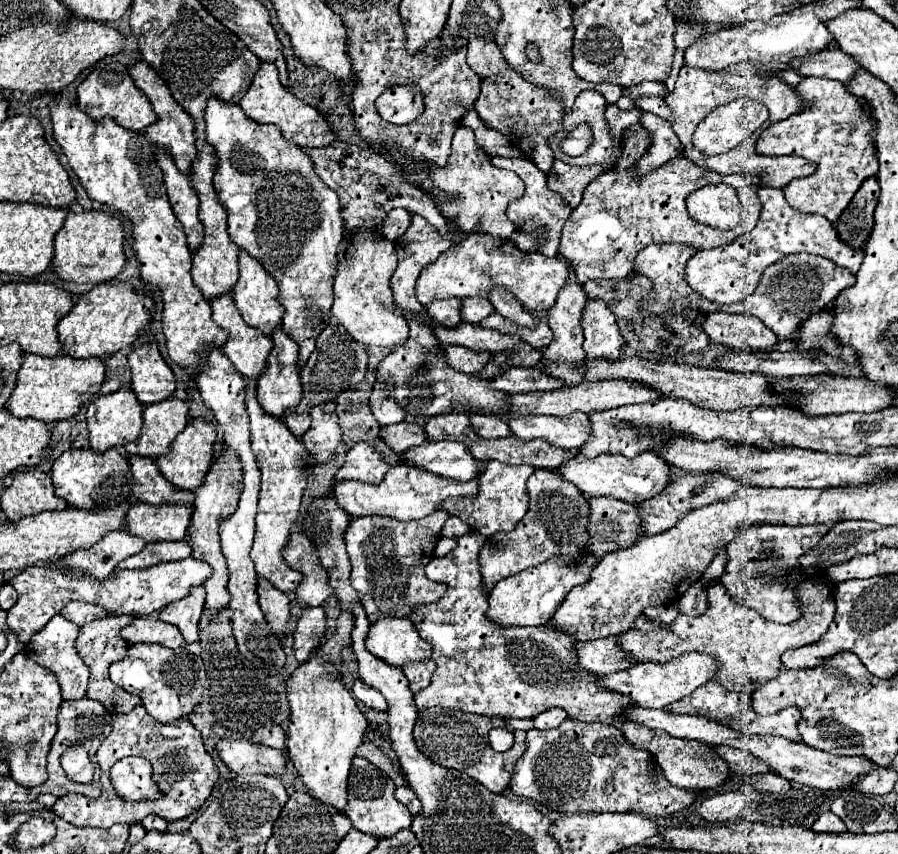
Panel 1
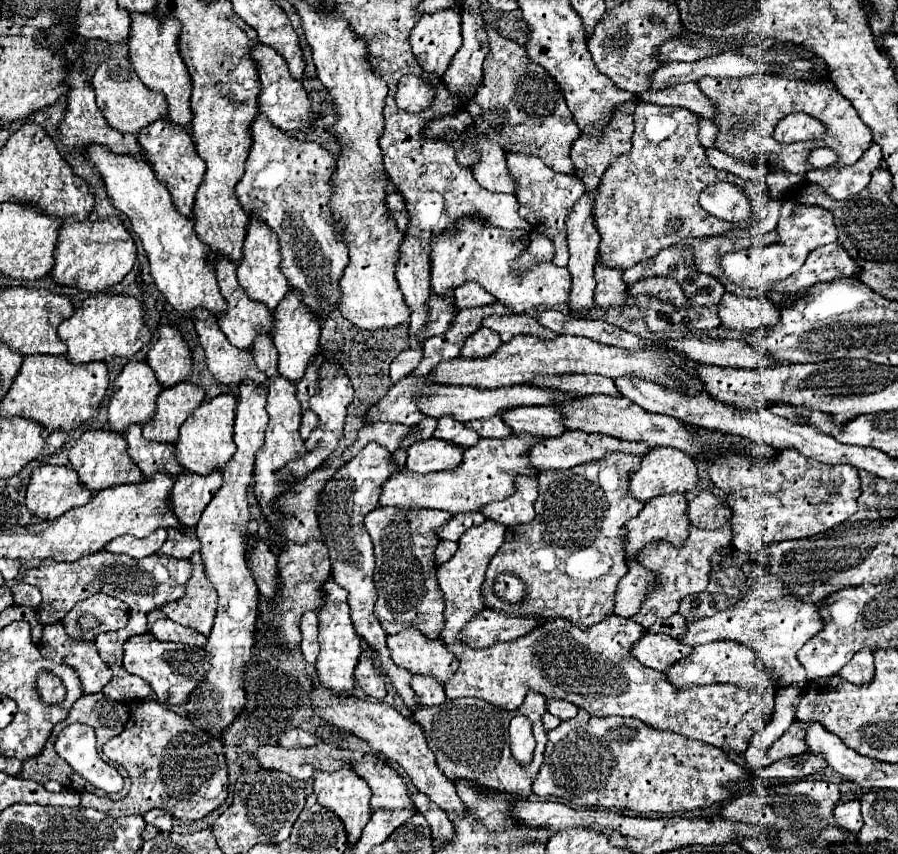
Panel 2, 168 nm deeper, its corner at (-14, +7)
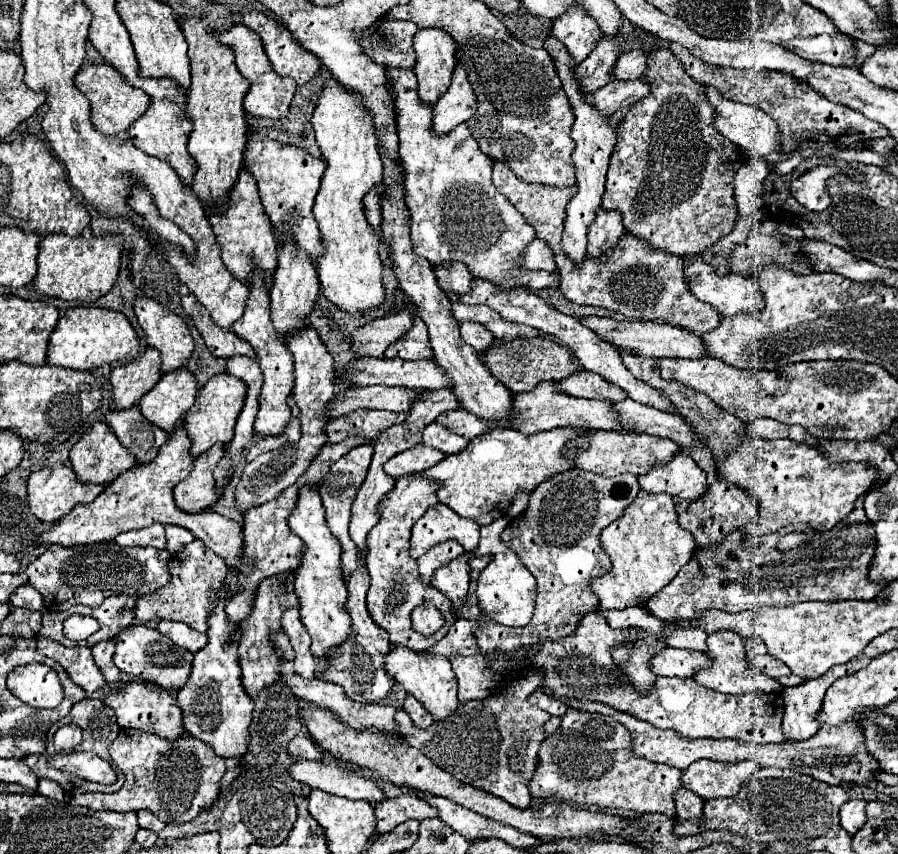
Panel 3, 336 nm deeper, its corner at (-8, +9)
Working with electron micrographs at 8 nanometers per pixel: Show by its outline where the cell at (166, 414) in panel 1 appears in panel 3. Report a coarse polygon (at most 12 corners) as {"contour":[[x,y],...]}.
{"contour":[[182,367],[140,399],[152,425],[172,433],[194,405],[196,377]]}

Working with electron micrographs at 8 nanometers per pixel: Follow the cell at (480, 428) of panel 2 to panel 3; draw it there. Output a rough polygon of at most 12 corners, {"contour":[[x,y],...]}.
{"contour":[[466,409],[448,411],[436,421],[468,439],[484,435],[488,421]]}

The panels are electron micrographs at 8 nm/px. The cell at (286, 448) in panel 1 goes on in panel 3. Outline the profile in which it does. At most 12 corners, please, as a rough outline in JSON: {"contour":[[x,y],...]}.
{"contour":[[262,275],[250,277],[236,327],[260,361],[264,385],[254,431],[280,435],[290,421],[292,353],[270,319]]}

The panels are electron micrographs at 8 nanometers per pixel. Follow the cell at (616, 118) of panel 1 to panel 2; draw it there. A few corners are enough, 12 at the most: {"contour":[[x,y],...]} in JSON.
{"contour":[[634,101],[614,109],[604,131],[572,147],[576,175],[588,191],[610,161],[628,153]]}

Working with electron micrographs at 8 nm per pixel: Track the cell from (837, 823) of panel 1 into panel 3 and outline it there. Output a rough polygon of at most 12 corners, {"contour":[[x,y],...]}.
{"contour":[[846,801],[840,825],[854,835],[866,823],[866,801]]}

